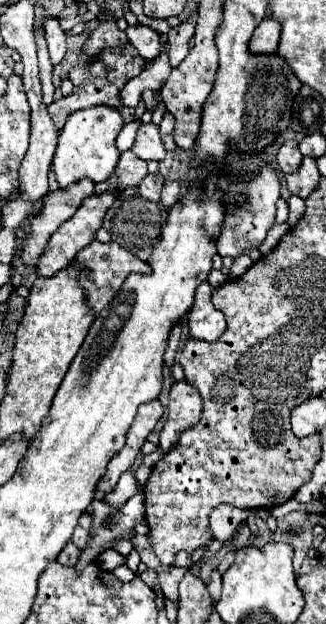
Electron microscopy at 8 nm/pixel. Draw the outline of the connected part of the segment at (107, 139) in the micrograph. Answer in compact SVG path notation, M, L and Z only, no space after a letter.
M112 106L80 110L68 118L64 128L60 130L56 154L52 160L52 172L56 174L56 180L62 190L66 190L82 178L90 178L92 182L106 182L106 178L112 176L120 158L120 152L116 148L116 136L122 130L122 126L122 116Z

